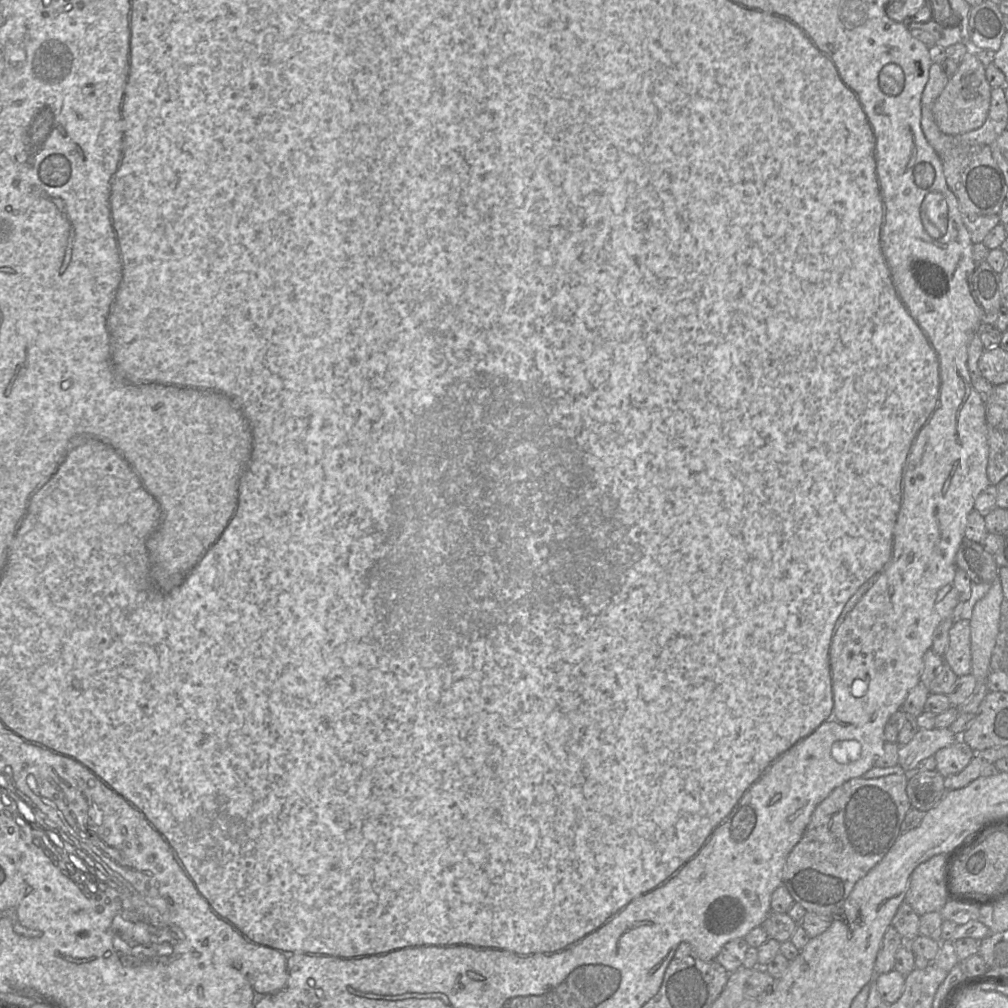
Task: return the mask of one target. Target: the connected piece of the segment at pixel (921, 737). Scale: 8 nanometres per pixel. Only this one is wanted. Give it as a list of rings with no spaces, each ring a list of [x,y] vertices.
[[[919,728],[912,740],[906,745],[900,745],[898,764],[905,773],[917,770],[919,762],[959,739],[950,728]]]

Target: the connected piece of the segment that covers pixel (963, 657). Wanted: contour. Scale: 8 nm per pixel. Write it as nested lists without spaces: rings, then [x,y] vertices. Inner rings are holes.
[[[956,619],[954,621],[949,630],[949,643],[943,659],[958,677],[971,674],[970,620]]]

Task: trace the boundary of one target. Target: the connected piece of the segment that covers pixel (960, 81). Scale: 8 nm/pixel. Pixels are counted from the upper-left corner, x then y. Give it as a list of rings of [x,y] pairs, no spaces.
[[[970,50],[960,62],[956,73],[950,77],[946,87],[934,102],[932,112],[938,128],[945,134],[964,134],[980,128],[986,121],[990,103],[991,90],[986,79],[986,67]]]

